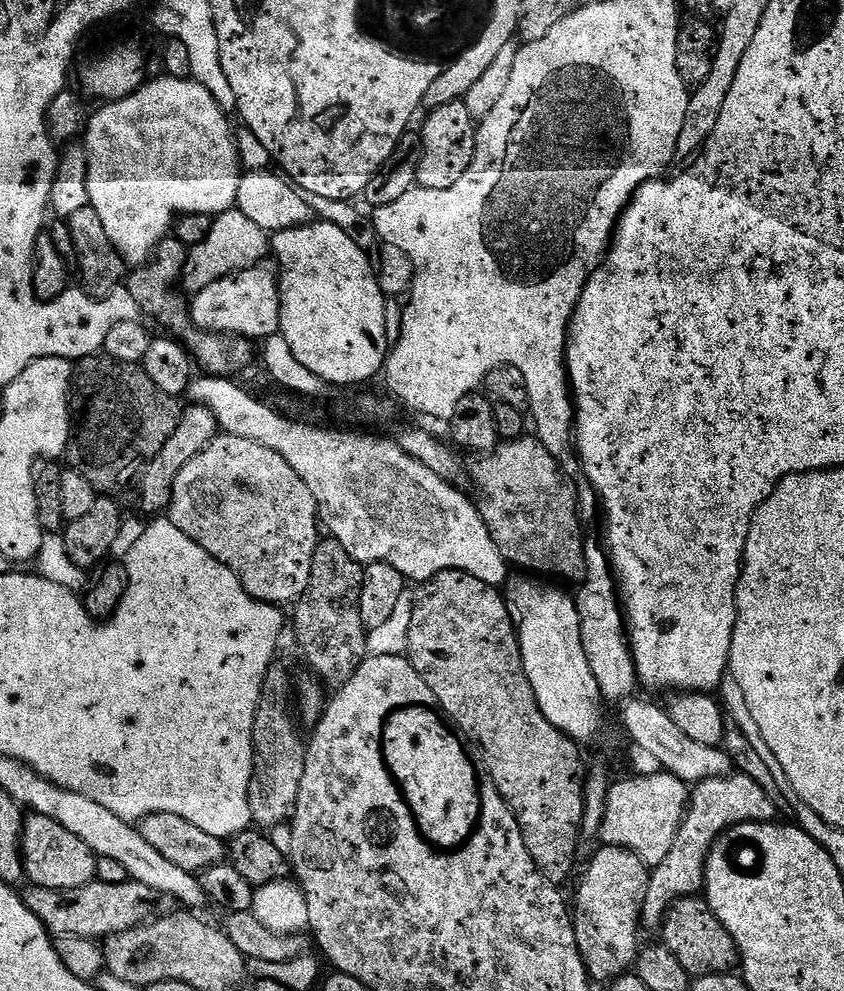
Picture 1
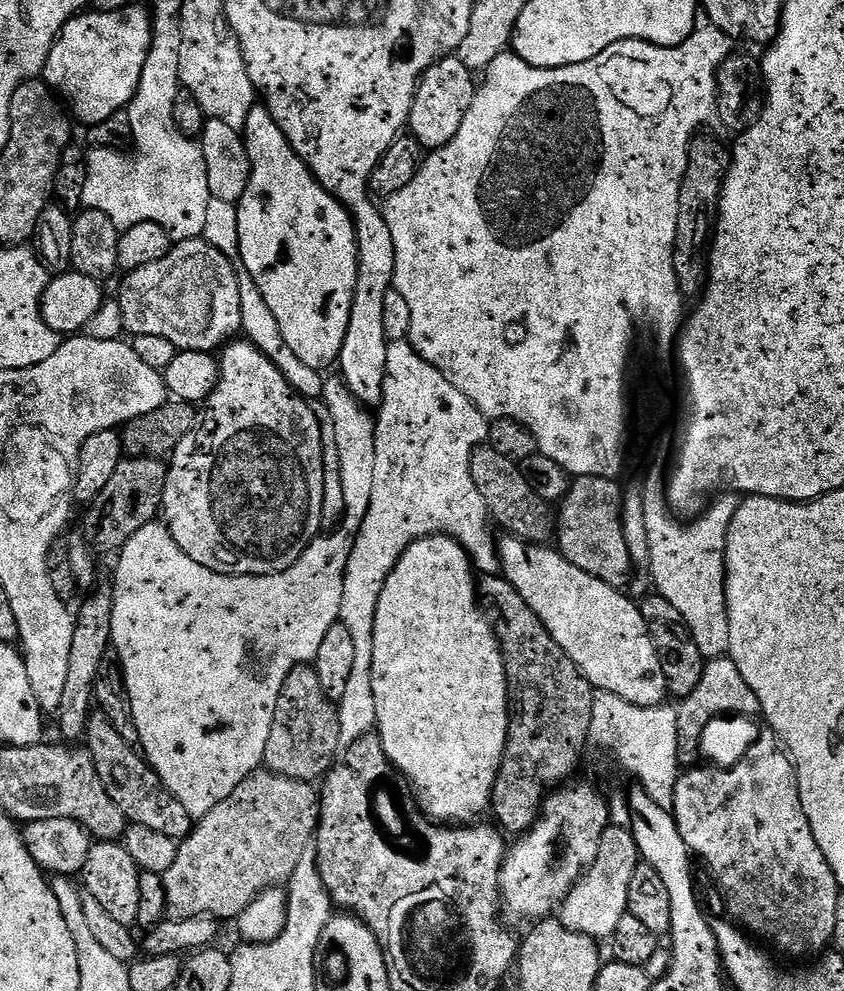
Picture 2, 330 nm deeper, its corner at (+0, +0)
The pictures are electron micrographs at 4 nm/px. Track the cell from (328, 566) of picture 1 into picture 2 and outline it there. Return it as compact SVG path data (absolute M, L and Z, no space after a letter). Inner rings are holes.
M300 665L291 672L276 707L276 724L268 743L266 764L271 771L309 782L319 781L332 771L340 752L342 729L339 707L330 699L315 667Z

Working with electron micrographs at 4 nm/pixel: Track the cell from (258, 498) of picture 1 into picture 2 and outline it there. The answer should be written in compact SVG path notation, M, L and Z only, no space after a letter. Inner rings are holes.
M240 338L229 343L223 349L218 363L221 368L221 380L215 391L208 397L206 407L208 413L203 413L202 419L197 423L196 429L186 438L182 438L180 445L170 457L168 486L164 491L163 519L166 521L172 537L182 546L184 552L190 554L200 564L208 568L215 568L233 576L269 576L275 572L286 570L302 558L305 550L311 546L316 537L321 535L324 523L324 449L326 441L324 428L316 417L316 412L292 389L290 381L284 377L285 369L272 360L267 353L247 339Z

